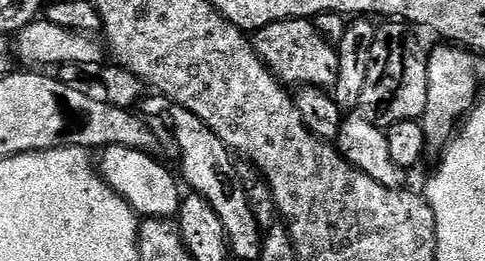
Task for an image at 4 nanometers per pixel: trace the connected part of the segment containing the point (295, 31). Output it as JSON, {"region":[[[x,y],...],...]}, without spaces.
{"region":[[[289,18],[276,24],[268,24],[253,35],[254,48],[262,61],[287,87],[332,88],[336,84],[340,68],[338,51],[335,43],[330,43],[314,25],[315,23],[308,18]]]}

